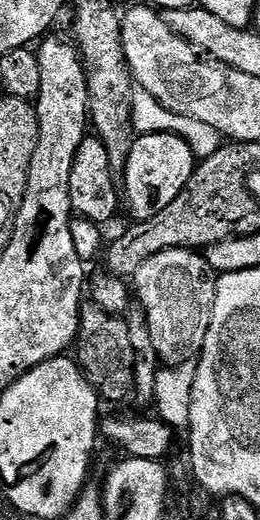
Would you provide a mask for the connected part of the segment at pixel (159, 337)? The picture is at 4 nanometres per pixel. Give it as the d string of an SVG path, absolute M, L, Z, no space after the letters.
M170 248L161 254L153 254L137 270L133 278L133 292L137 303L142 306L149 326L149 335L153 337L153 350L157 350L160 365L172 368L181 366L181 362L195 360L205 346L205 334L209 334L209 322L215 305L215 281L217 274L209 266L206 255L190 248Z

